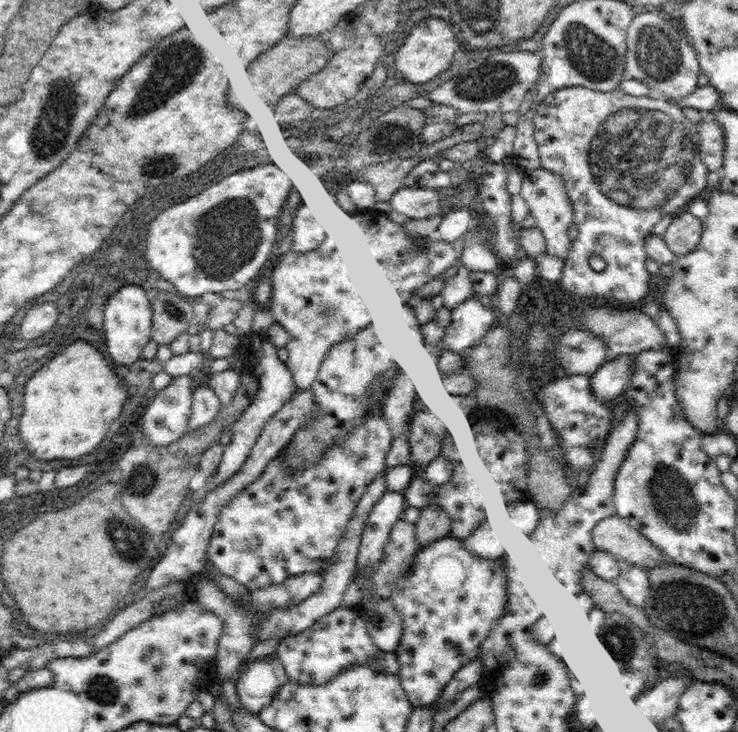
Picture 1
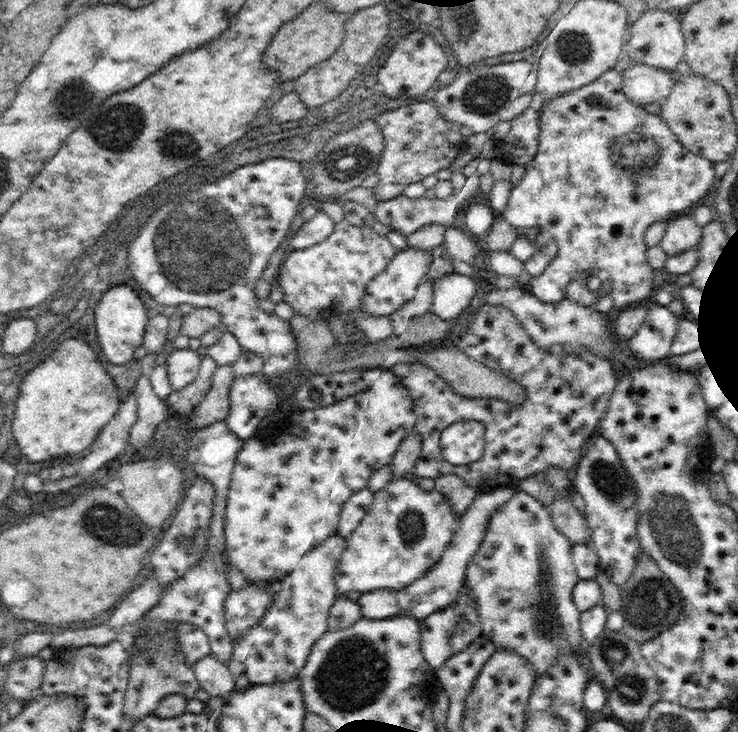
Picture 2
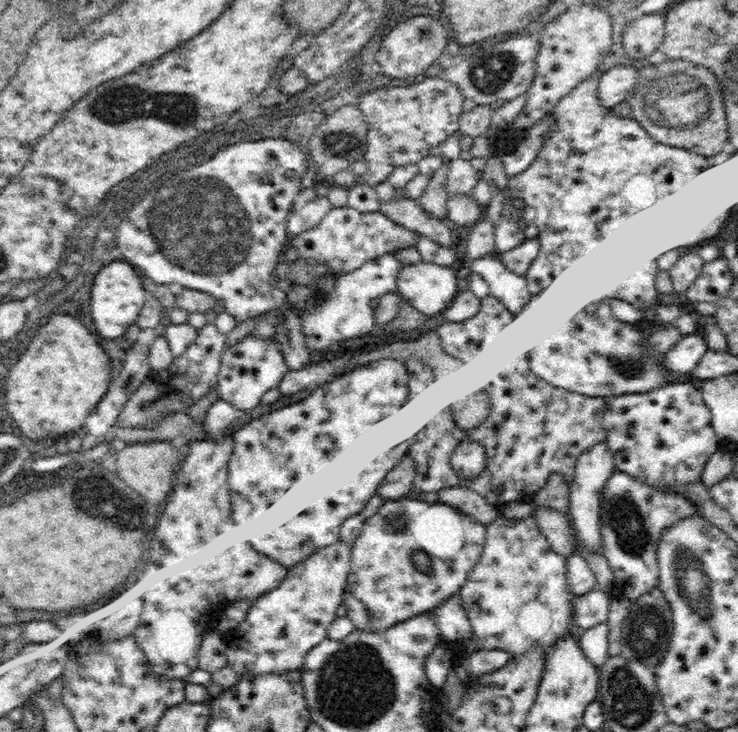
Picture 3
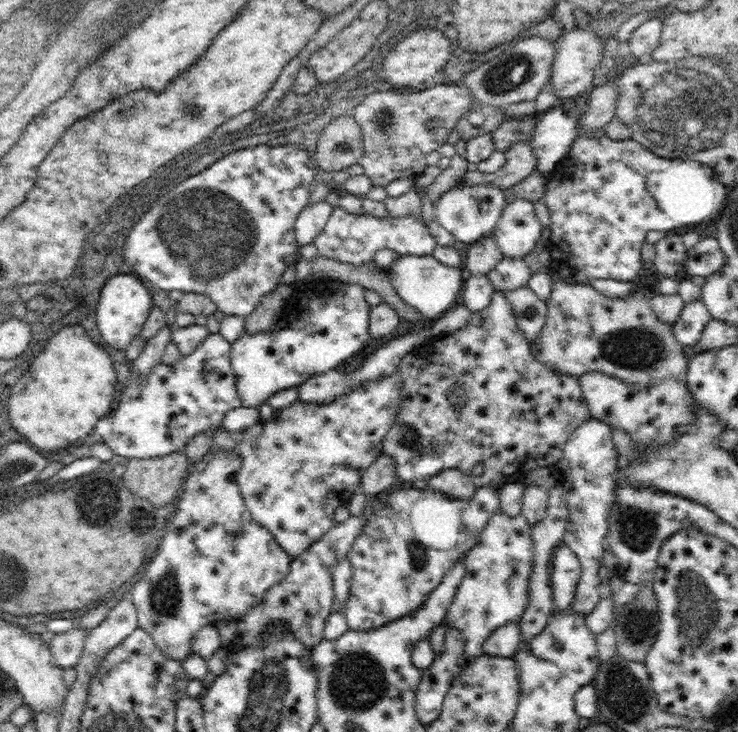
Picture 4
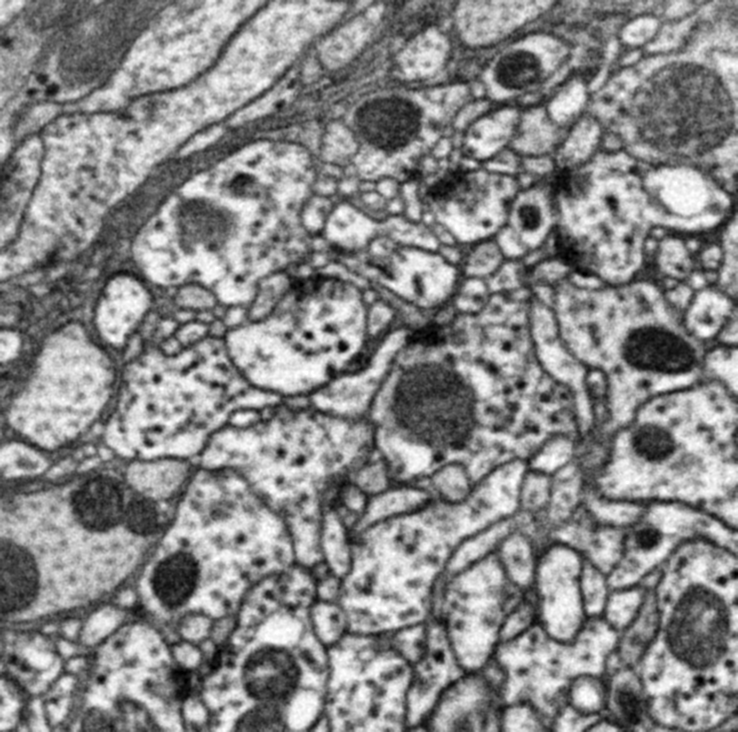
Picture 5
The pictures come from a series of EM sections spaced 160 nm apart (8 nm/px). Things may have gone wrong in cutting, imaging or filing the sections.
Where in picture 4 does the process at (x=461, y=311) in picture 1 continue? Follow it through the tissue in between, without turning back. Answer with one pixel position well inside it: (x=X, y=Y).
(x=423, y=282)

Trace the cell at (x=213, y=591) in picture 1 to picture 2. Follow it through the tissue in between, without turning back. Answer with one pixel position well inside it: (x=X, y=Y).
(x=247, y=607)

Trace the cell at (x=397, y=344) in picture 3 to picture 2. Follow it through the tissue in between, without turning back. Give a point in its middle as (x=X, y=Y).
(x=472, y=380)

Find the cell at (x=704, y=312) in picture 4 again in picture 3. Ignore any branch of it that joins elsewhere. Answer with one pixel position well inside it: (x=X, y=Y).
(x=680, y=359)

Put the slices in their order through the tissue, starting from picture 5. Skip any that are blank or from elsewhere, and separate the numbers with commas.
5, 4, 3, 2, 1

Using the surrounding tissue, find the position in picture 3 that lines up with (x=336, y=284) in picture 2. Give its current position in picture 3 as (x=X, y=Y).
(x=337, y=269)

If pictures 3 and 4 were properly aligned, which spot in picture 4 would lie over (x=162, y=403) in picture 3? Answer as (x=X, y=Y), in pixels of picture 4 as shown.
(x=170, y=415)

